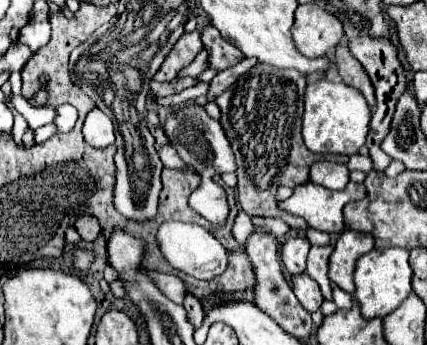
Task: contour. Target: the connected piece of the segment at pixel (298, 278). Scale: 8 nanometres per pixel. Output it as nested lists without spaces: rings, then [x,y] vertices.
[[[295,274],[291,282],[293,282],[293,292],[299,298],[299,302],[309,312],[319,310],[319,306],[323,302],[323,296],[321,296],[321,290],[319,290],[317,282],[313,282],[313,278],[309,278],[309,274]]]

